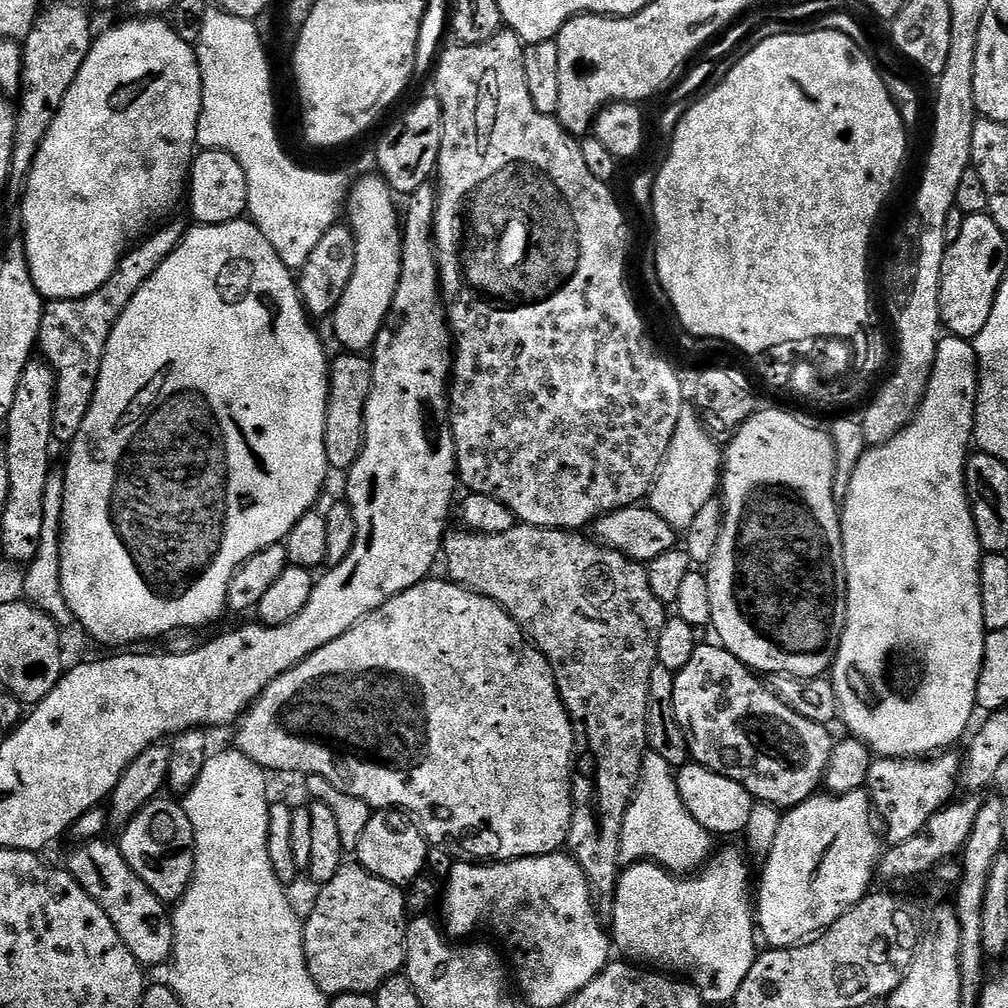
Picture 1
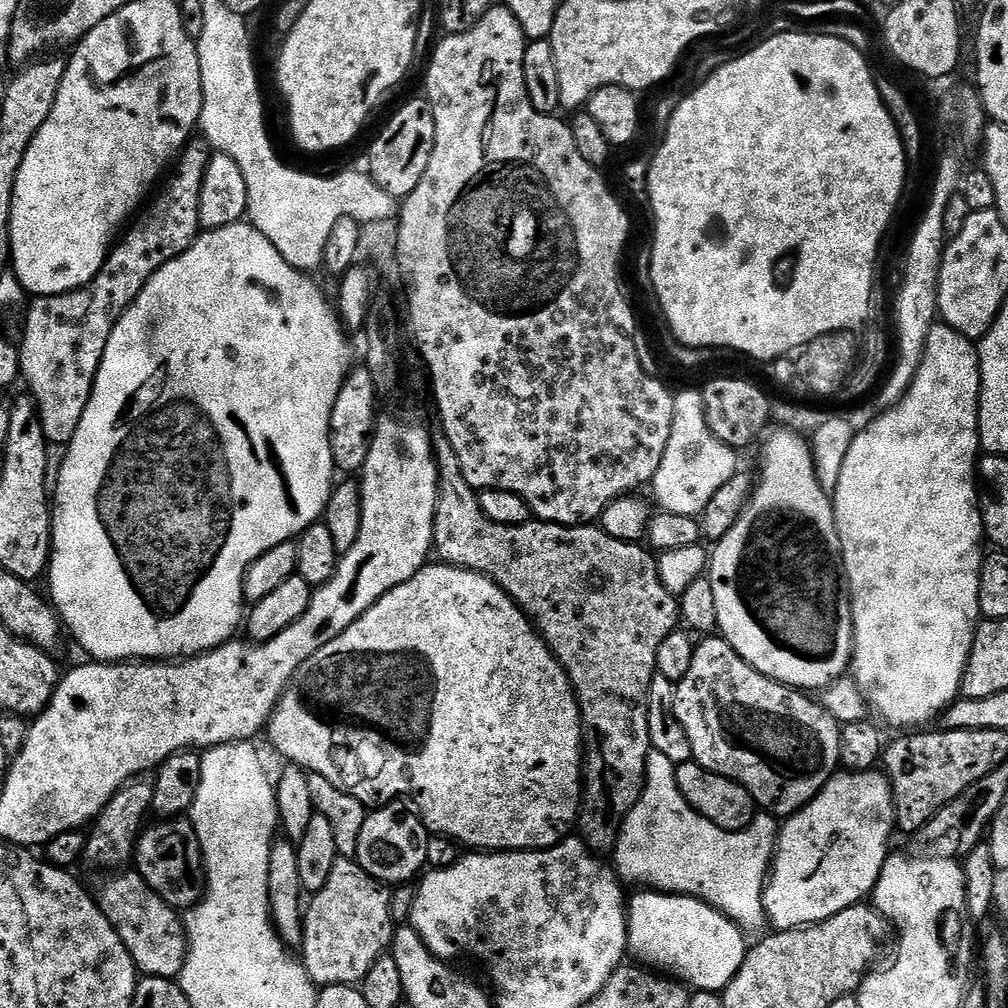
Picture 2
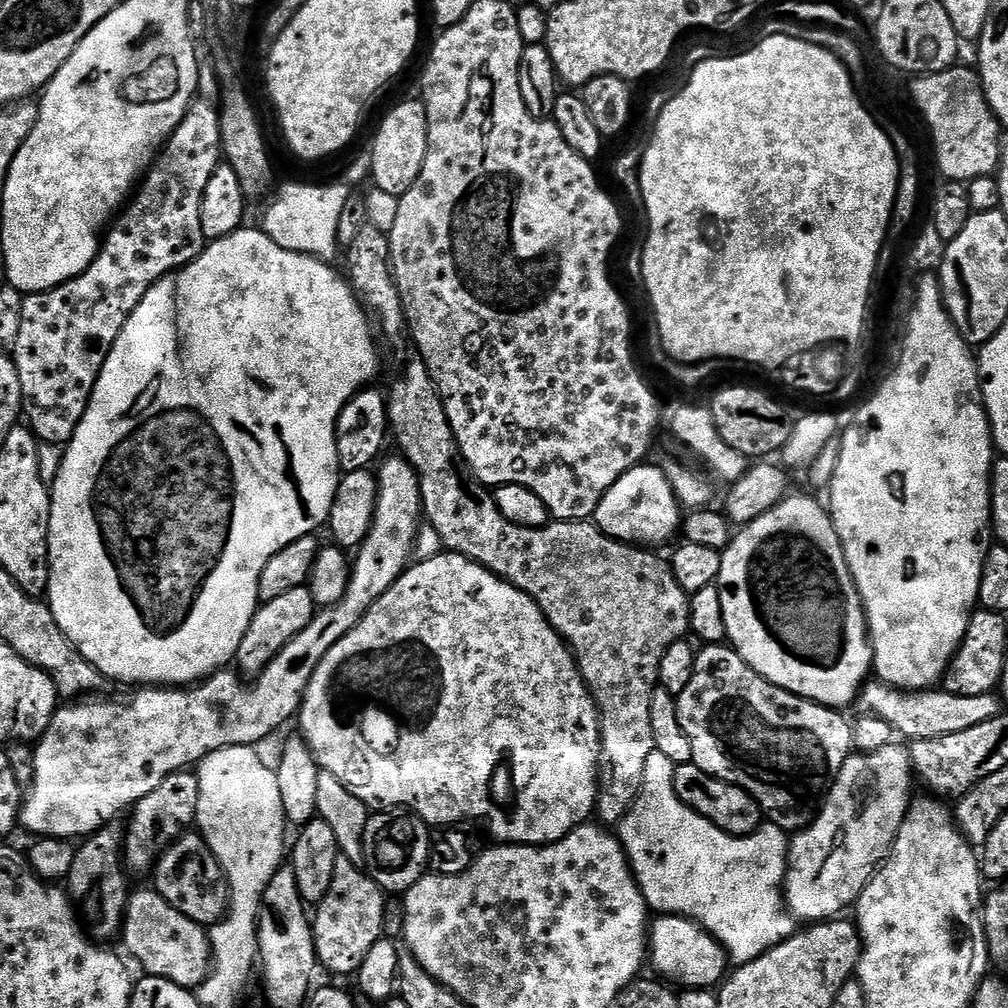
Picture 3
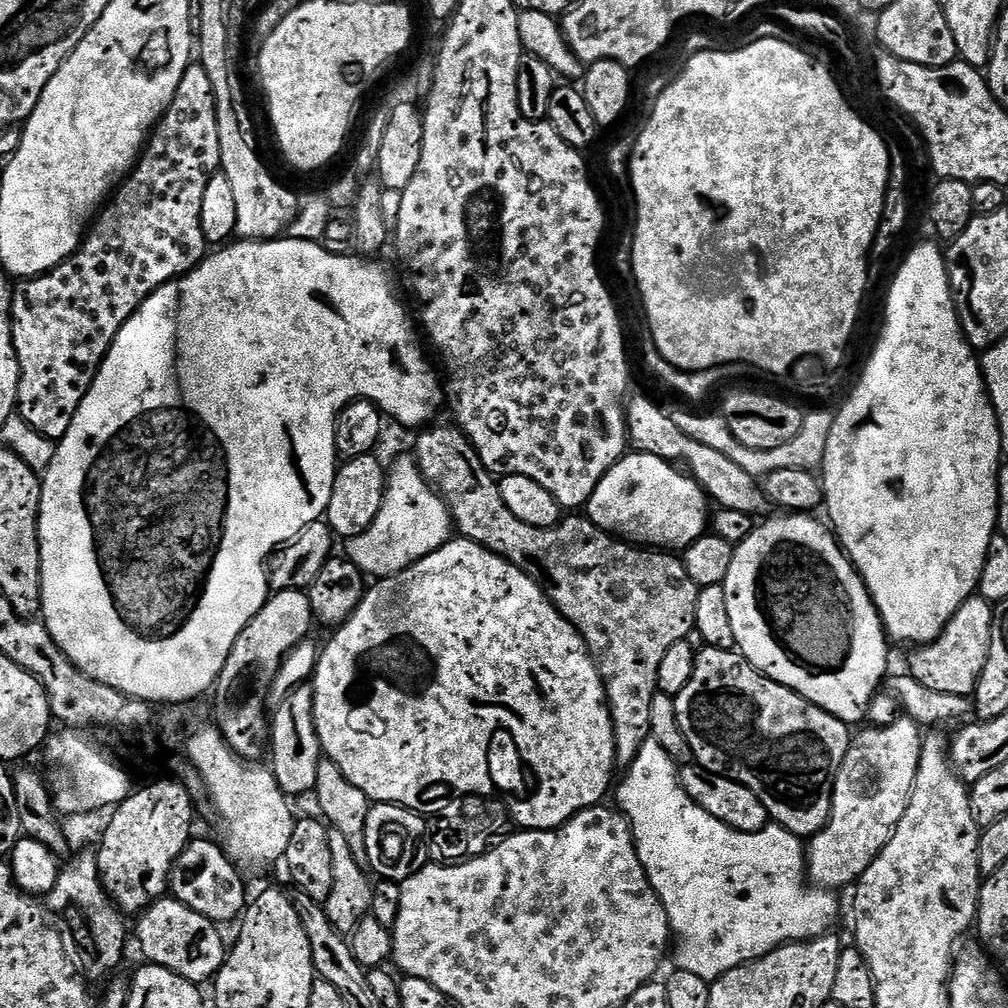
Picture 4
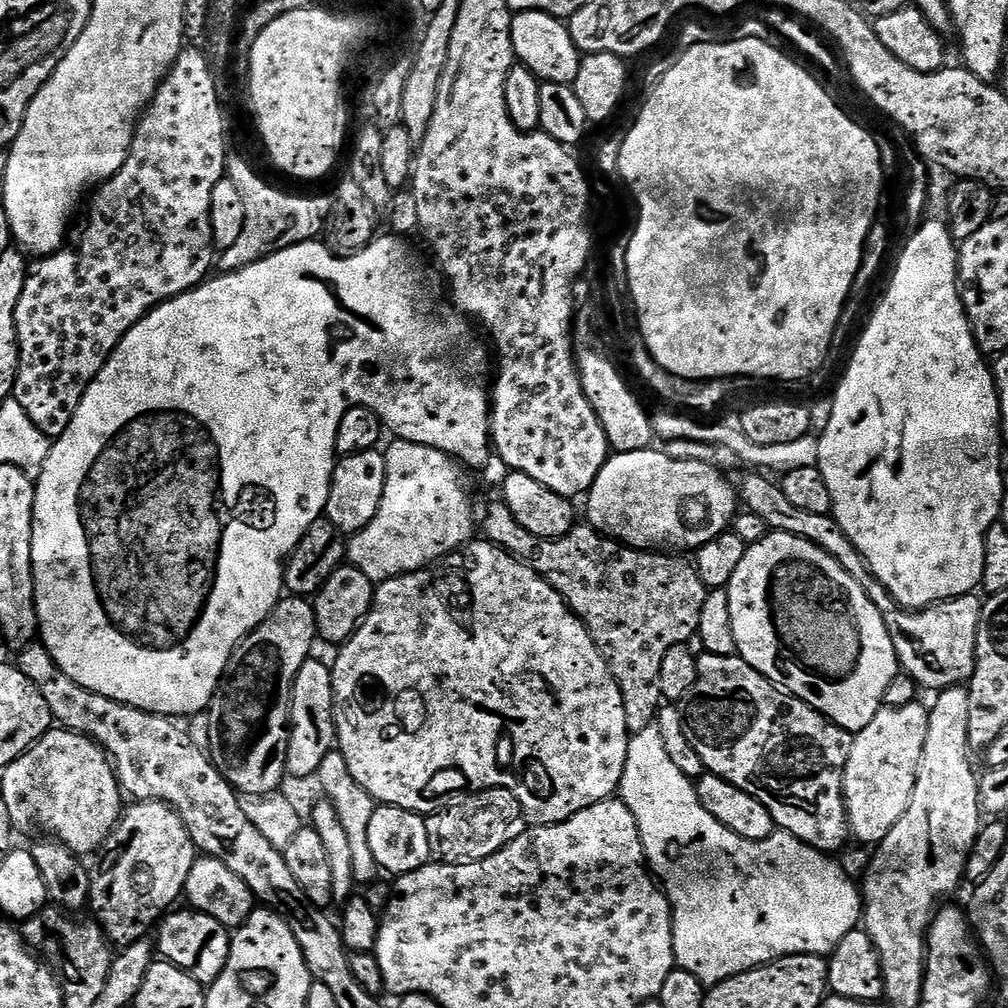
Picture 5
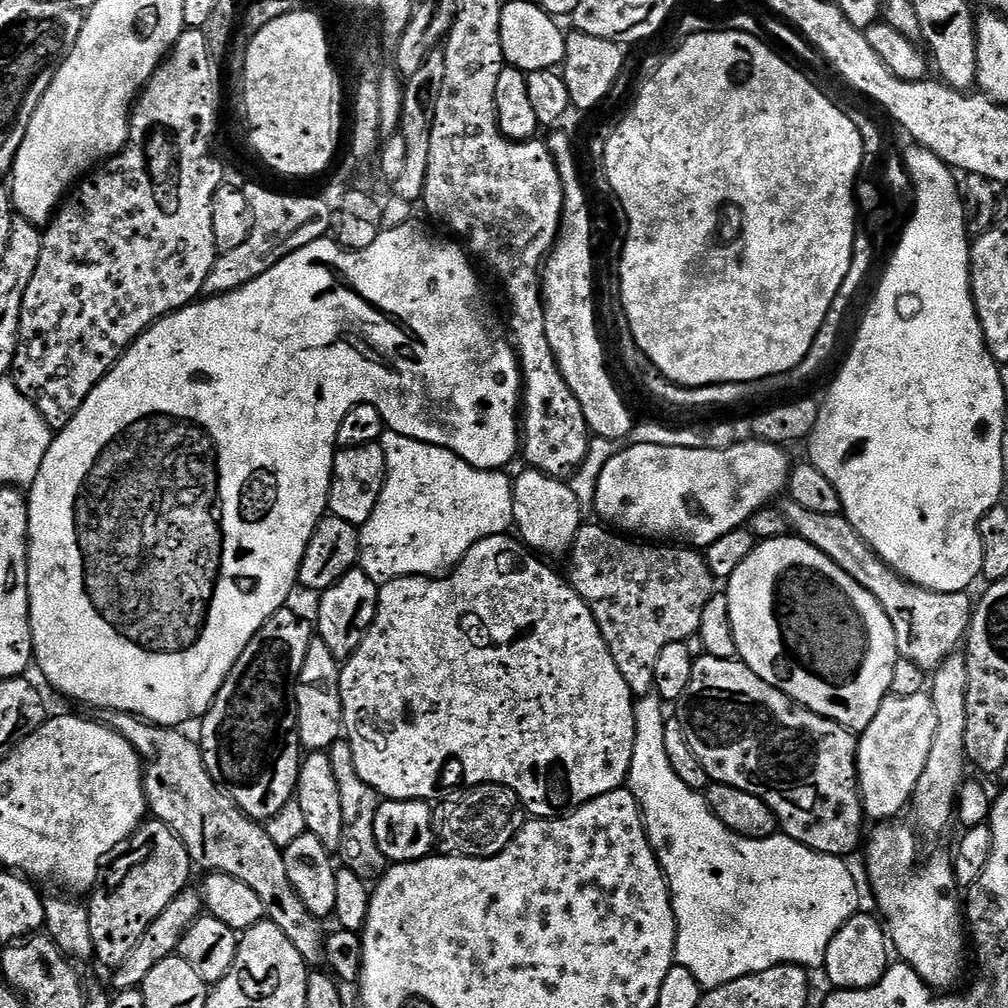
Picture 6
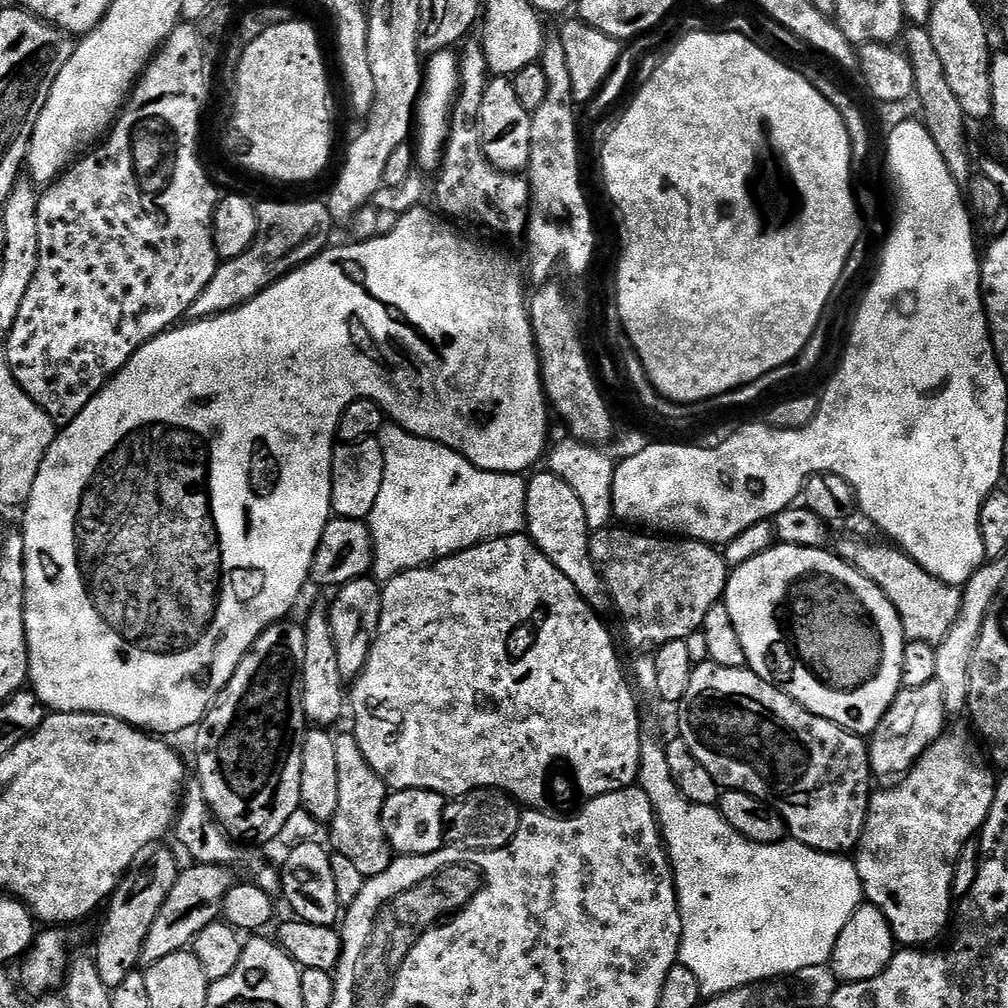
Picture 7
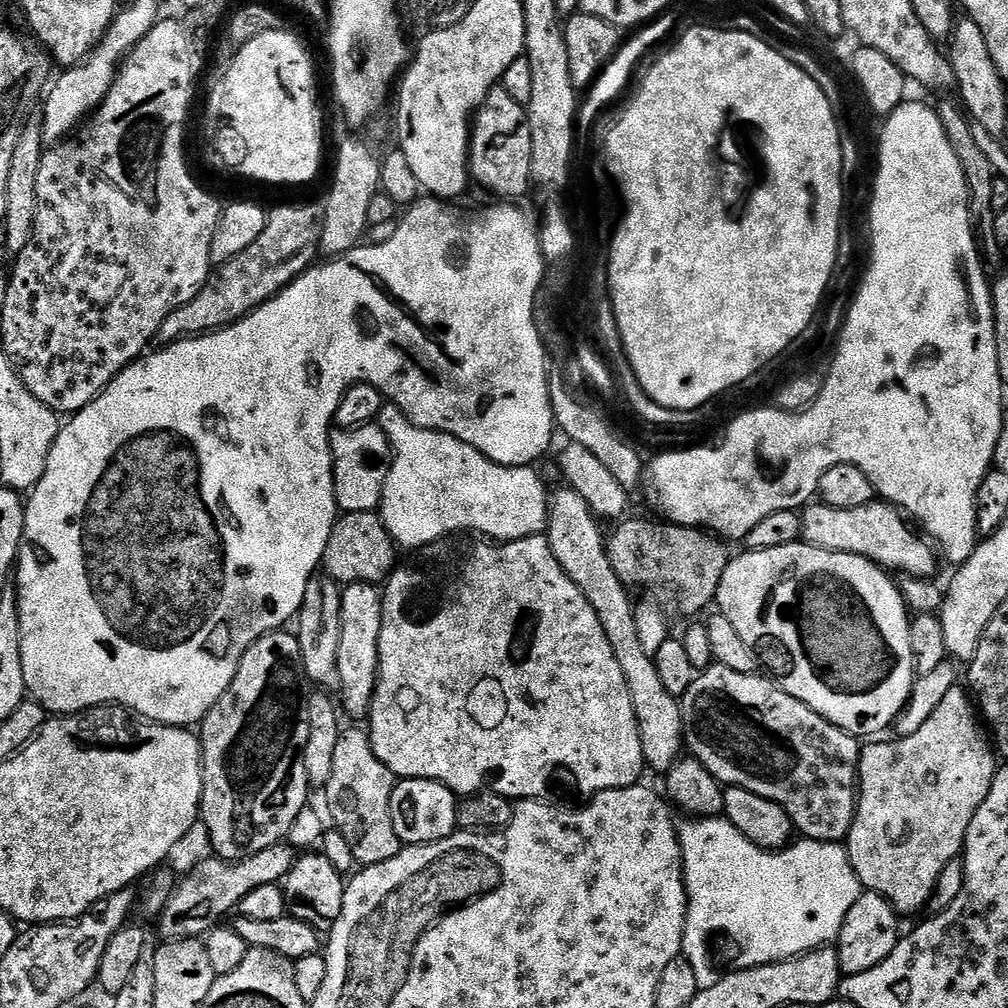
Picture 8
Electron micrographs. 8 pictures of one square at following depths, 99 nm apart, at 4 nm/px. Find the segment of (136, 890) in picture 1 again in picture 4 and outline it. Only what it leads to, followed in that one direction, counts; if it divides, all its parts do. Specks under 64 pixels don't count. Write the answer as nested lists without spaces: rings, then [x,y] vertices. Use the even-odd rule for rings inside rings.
[[[161,898],[139,913],[137,920],[140,921],[137,922],[136,928],[134,924],[134,940],[140,943],[140,952],[145,956],[143,959],[147,963],[162,966],[197,986],[204,986],[207,980],[209,983],[224,965],[226,944],[224,948],[224,936],[220,933],[223,931],[214,921],[202,918],[202,914],[190,910],[190,906],[186,906],[182,901],[175,898]]]

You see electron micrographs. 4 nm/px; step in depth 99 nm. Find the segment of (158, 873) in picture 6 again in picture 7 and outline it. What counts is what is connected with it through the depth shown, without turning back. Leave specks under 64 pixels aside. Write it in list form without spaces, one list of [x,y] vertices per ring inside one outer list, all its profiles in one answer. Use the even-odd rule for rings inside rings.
[[[157,842],[143,848],[136,855],[136,863],[125,872],[106,901],[104,921],[96,936],[94,959],[102,982],[106,982],[110,989],[120,985],[126,979],[126,974],[137,971],[142,942],[146,942],[146,934],[150,934],[150,926],[154,926],[154,918],[158,918],[162,902],[166,902],[166,894],[174,890],[174,882],[180,877],[181,865],[176,865],[176,856],[166,845],[167,843]]]

